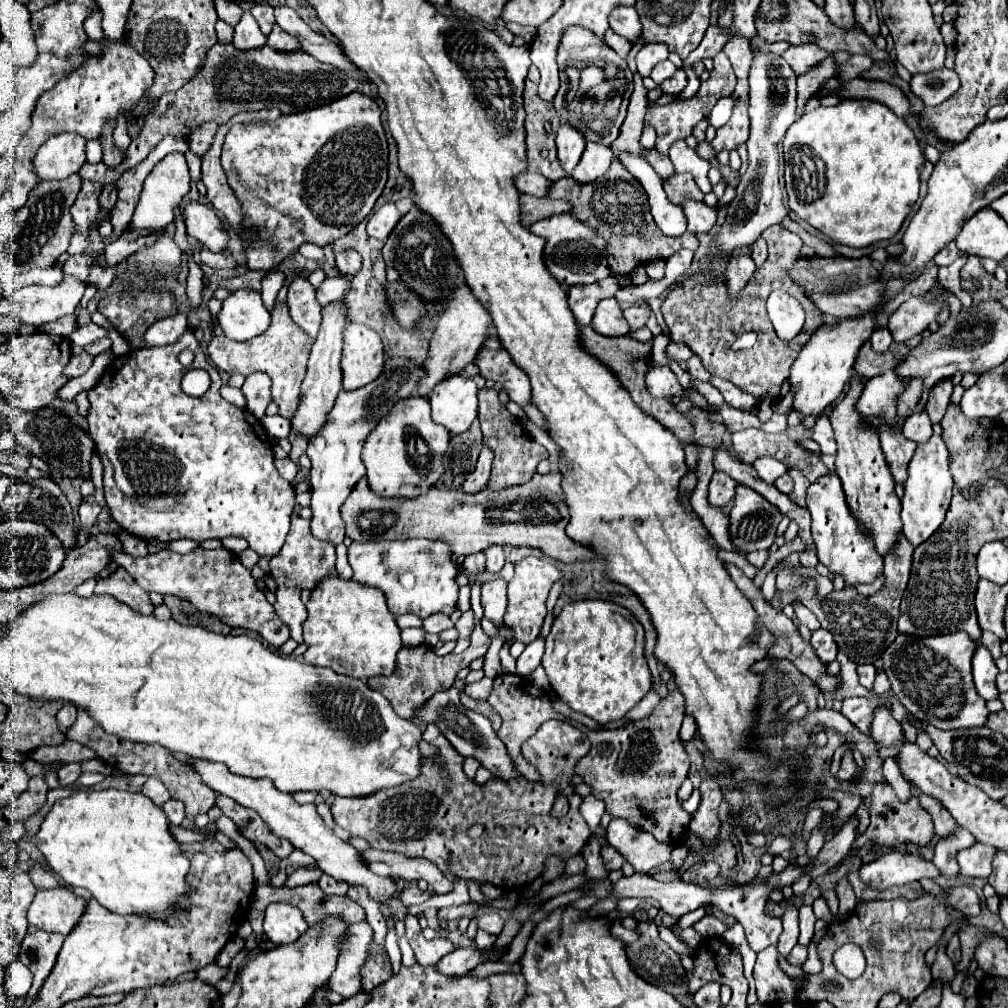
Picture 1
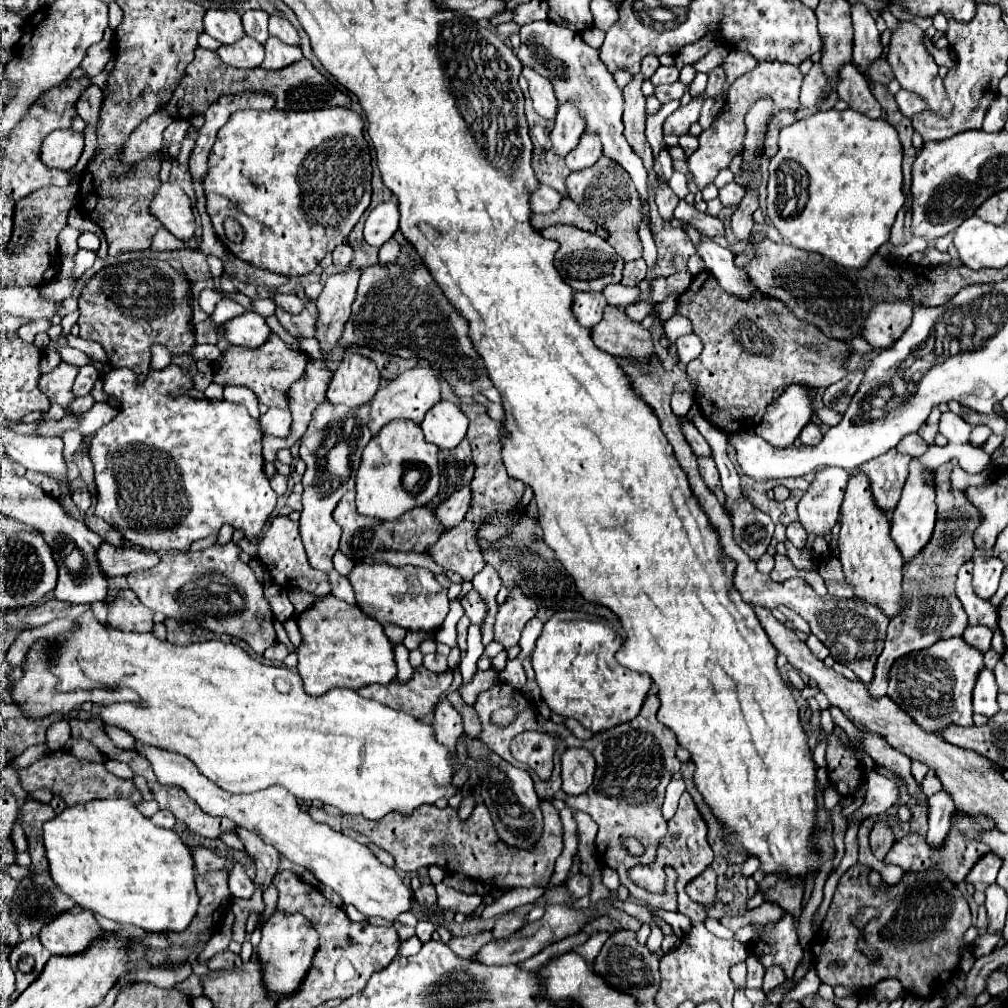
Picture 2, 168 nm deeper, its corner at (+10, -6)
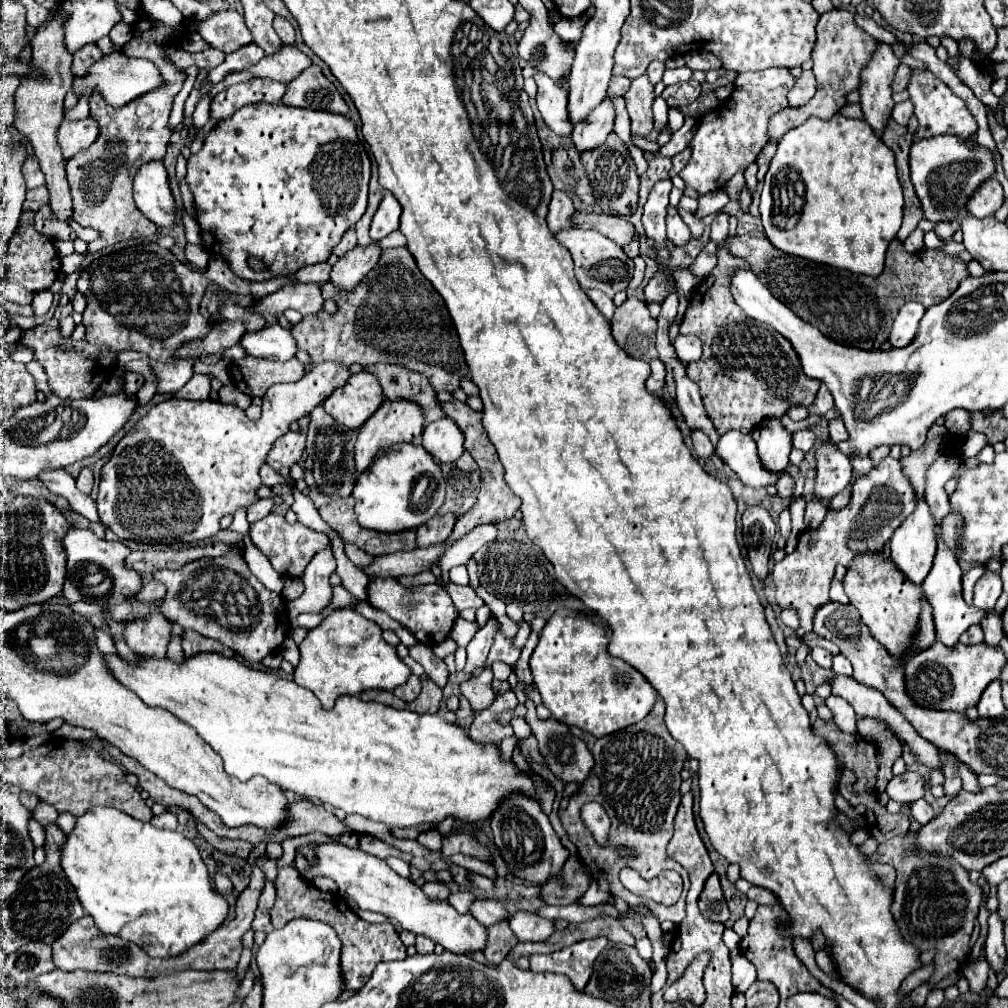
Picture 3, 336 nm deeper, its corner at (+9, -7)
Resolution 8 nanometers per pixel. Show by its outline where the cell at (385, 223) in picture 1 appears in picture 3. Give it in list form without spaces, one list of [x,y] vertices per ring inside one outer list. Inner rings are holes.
[[[386,192],[386,196],[382,198],[382,204],[378,206],[374,218],[372,218],[372,228],[370,228],[370,236],[374,242],[382,240],[384,236],[388,236],[390,232],[398,230],[398,222],[400,222],[400,204],[398,200]]]

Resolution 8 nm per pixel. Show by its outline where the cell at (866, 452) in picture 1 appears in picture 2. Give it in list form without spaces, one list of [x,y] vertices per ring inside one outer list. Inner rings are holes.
[[[857,471],[849,477],[845,499],[841,505],[841,531],[839,531],[839,551],[847,581],[855,587],[855,597],[877,603],[885,615],[897,615],[901,607],[901,567],[903,559],[897,545],[889,537],[889,519],[881,511],[871,495],[869,479],[865,473]]]

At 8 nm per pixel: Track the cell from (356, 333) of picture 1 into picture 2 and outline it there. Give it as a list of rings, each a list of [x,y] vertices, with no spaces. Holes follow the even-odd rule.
[[[351,349],[345,351],[343,361],[327,389],[327,399],[331,403],[343,403],[347,407],[357,407],[373,399],[379,389],[379,369],[377,365]]]

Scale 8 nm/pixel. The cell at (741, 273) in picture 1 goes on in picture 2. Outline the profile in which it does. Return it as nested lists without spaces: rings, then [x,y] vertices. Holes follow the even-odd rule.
[[[745,193],[743,201],[739,203],[739,207],[735,209],[733,217],[731,217],[731,231],[735,235],[737,243],[745,243],[753,231],[753,211],[759,207],[757,203],[757,195],[749,195]]]

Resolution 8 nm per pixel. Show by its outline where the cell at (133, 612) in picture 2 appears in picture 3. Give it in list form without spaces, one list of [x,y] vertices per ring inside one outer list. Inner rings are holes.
[[[150,616],[150,620],[138,620],[138,624],[126,624],[126,644],[144,658],[164,658],[166,646],[172,638],[172,626],[164,616]]]

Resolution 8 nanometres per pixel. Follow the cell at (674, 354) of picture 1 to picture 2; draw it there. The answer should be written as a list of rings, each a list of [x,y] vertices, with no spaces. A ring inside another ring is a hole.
[[[693,333],[685,335],[685,337],[679,337],[675,341],[675,345],[677,345],[677,357],[679,357],[681,365],[687,365],[689,361],[693,361],[703,349],[701,339],[697,339],[697,335],[693,335]]]

